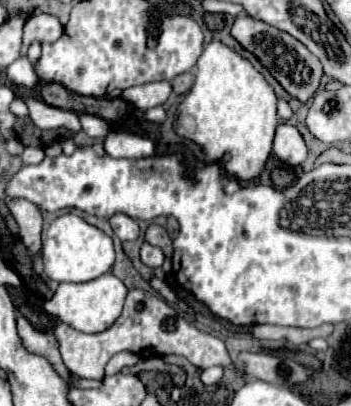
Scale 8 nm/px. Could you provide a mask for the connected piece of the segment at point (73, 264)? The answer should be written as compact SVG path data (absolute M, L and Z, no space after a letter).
M63 214L51 222L43 238L45 274L55 282L89 282L109 272L115 262L113 240L103 230L87 224L77 214Z

